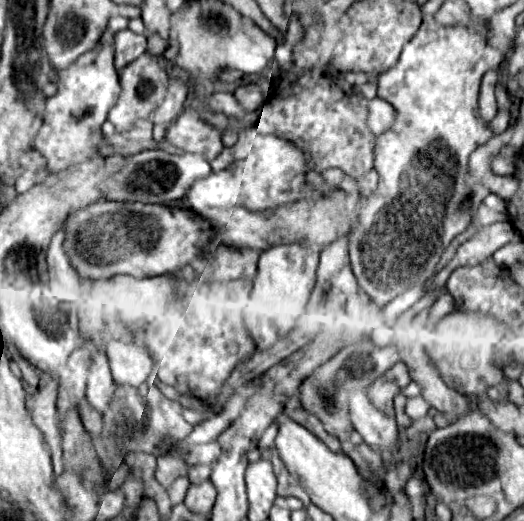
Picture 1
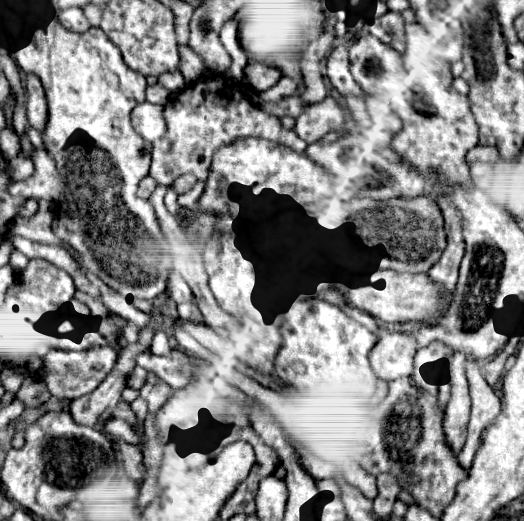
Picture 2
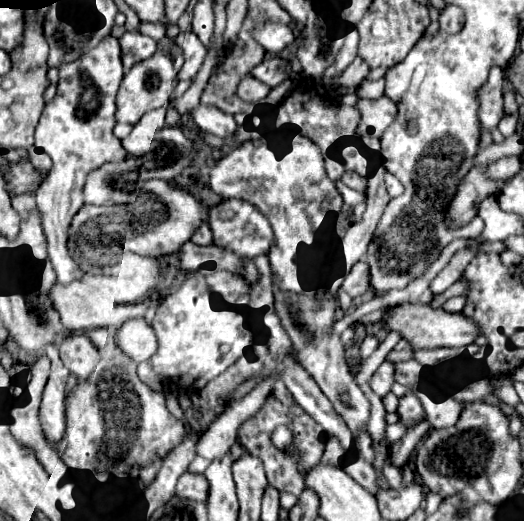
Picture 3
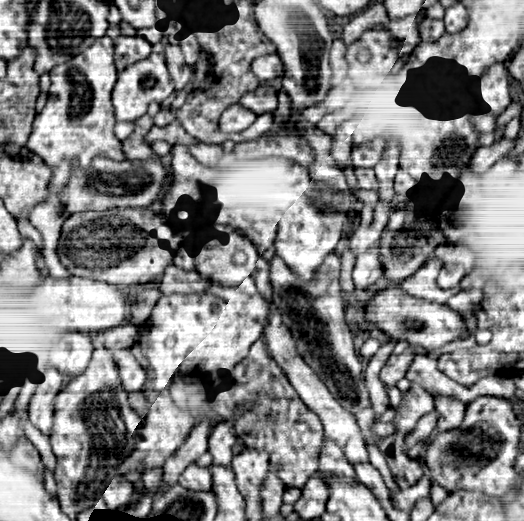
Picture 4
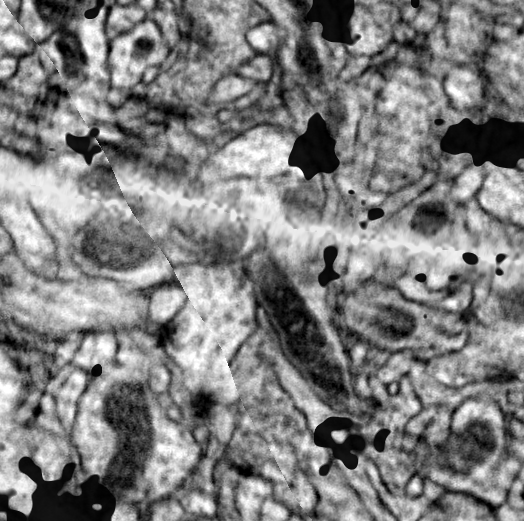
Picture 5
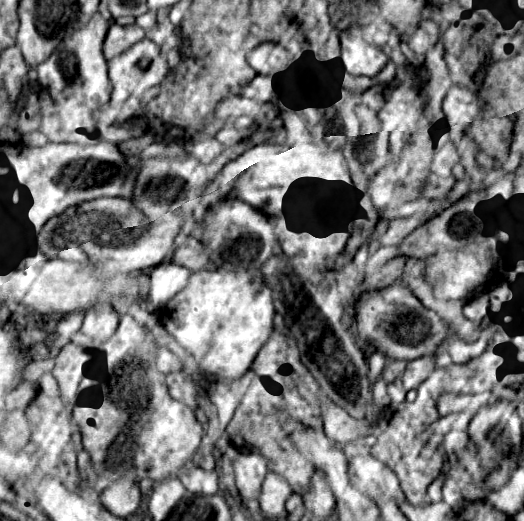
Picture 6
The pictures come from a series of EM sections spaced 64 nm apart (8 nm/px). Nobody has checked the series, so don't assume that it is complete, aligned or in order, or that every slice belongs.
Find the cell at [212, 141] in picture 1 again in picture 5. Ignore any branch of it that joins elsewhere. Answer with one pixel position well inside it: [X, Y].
[203, 126]

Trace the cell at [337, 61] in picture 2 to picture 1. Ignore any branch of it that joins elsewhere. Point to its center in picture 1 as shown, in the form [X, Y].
[166, 115]

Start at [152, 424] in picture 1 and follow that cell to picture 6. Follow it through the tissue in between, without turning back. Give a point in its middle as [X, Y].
[130, 424]

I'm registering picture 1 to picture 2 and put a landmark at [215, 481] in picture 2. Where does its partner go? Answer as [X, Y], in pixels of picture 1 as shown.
[315, 463]

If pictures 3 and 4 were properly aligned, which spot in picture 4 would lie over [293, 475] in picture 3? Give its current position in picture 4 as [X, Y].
[298, 472]

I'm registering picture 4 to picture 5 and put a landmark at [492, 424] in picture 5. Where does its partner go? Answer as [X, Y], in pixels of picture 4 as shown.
[503, 421]

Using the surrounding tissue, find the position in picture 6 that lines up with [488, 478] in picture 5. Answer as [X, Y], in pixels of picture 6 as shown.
[506, 485]

